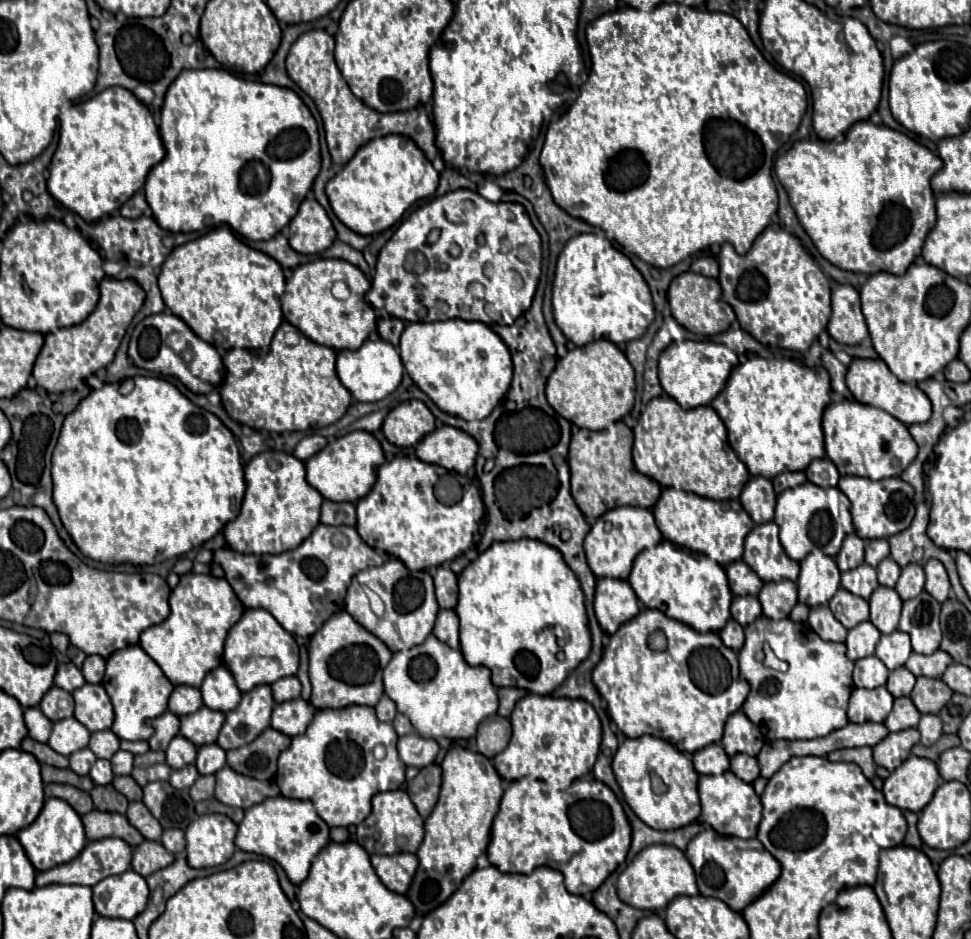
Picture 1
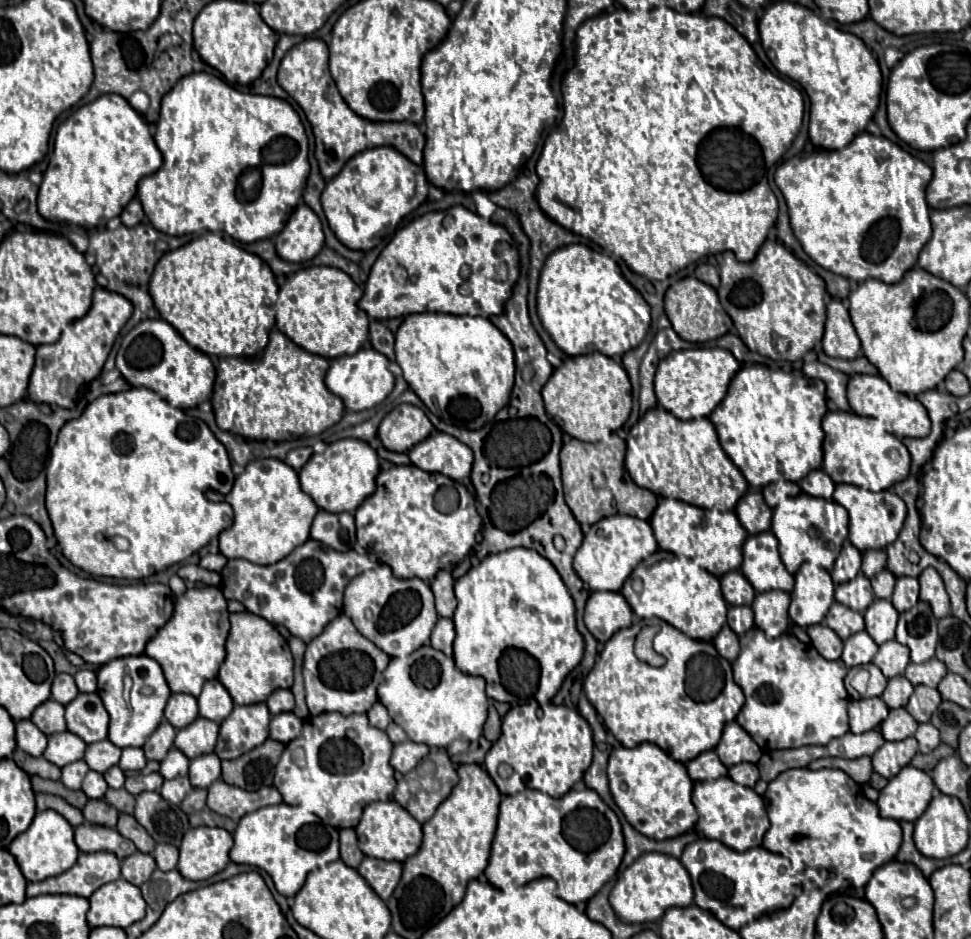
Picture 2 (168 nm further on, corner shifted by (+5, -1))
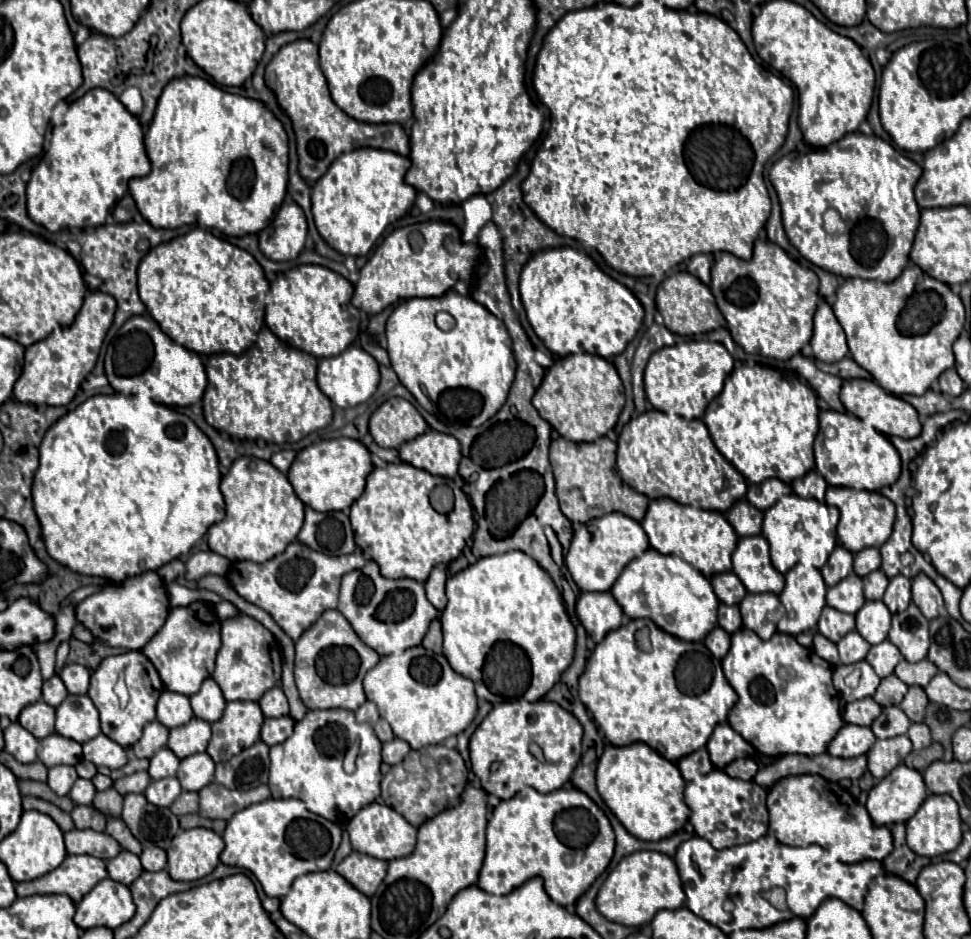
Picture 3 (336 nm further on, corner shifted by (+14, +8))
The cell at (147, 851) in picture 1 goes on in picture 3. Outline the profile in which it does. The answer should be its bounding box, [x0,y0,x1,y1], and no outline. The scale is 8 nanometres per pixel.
[107,851,143,885]

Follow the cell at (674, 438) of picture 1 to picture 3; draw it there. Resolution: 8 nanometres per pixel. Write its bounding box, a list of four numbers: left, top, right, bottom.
[617,411,745,513]

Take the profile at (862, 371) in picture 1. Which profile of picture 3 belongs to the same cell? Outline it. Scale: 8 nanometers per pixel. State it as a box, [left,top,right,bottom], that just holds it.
[841,379,921,439]

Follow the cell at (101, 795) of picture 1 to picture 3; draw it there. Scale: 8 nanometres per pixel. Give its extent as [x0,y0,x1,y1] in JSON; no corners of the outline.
[71,805,107,831]

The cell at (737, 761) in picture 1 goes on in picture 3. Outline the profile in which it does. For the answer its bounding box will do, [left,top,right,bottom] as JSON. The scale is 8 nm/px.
[725,759,759,781]

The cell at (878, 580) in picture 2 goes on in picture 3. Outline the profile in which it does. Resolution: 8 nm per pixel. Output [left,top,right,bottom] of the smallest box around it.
[863,569,889,599]

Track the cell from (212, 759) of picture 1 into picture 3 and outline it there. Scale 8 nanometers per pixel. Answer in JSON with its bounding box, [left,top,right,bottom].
[177,753,215,791]

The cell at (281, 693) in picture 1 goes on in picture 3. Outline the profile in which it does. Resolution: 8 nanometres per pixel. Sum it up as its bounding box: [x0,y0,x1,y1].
[259,687,289,717]

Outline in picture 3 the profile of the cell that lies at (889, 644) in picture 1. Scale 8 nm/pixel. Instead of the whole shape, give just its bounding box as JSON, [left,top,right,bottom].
[867,639,901,677]

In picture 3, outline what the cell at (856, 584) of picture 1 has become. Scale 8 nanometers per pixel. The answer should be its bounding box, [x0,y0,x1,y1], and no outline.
[827,573,863,615]

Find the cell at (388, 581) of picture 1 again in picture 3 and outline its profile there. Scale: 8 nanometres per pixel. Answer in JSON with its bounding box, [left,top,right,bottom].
[337,561,437,655]

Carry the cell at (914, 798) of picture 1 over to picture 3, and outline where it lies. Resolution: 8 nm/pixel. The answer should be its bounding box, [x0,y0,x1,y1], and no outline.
[865,763,925,825]

